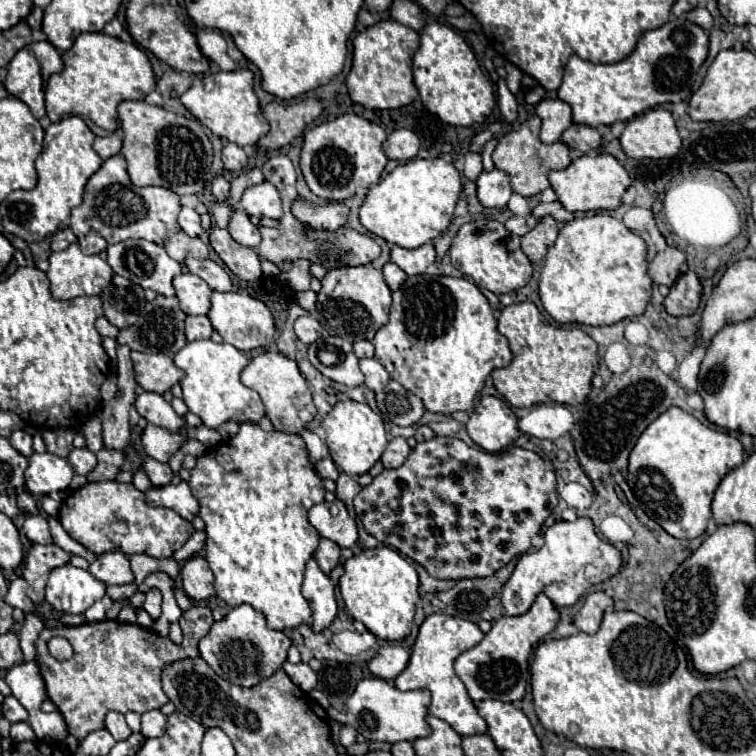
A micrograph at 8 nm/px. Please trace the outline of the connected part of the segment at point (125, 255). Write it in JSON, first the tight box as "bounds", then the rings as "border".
{"bounds":[106,240,182,296],"border":[[[124,240],[120,244],[108,246],[106,252],[108,252],[108,264],[116,274],[132,280],[134,284],[140,284],[142,288],[152,288],[154,292],[158,292],[162,296],[174,294],[172,278],[180,274],[182,266],[176,260],[172,260],[162,246],[146,242],[146,240]]]}

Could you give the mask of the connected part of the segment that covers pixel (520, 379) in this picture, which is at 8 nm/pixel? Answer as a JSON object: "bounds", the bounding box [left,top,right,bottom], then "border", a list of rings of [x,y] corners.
{"bounds":[492,302,598,408],"border":[[[520,302],[510,304],[500,312],[498,318],[498,330],[508,338],[510,350],[514,354],[512,362],[504,368],[498,368],[492,372],[492,380],[496,390],[516,408],[526,408],[534,404],[548,404],[548,402],[560,402],[578,406],[586,400],[586,396],[592,390],[592,376],[594,368],[598,366],[598,344],[580,328],[562,328],[562,326],[550,326],[546,318],[540,314],[540,310],[532,302]]]}

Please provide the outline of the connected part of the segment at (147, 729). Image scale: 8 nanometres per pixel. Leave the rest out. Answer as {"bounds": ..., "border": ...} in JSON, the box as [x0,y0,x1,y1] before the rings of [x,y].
{"bounds":[142,710,166,738],"border":[[[150,710],[142,714],[142,734],[146,738],[162,736],[166,728],[166,716],[160,710]]]}

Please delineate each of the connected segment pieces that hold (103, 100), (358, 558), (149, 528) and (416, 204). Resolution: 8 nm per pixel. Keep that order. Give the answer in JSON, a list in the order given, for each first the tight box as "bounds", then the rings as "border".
[{"bounds":[44,32,156,132],"border":[[[102,32],[80,34],[74,40],[74,46],[68,52],[62,52],[62,62],[64,70],[50,76],[44,92],[46,114],[52,122],[60,122],[64,116],[74,114],[106,132],[116,132],[118,104],[124,100],[144,100],[146,94],[156,88],[154,72],[144,50]]]},{"bounds":[340,546,418,640],"border":[[[390,546],[362,550],[344,564],[346,572],[340,578],[340,592],[348,614],[362,622],[376,638],[404,640],[414,624],[414,610],[418,602],[418,573],[414,566]]]},{"bounds":[58,480,196,558],"border":[[[116,480],[88,482],[86,486],[72,492],[62,502],[58,520],[76,542],[94,554],[116,550],[124,552],[126,556],[148,554],[152,558],[168,558],[196,532],[194,526],[174,510],[150,506],[144,492],[136,490],[134,484],[122,484]]]},{"bounds":[360,158,462,248],"border":[[[442,158],[408,160],[396,166],[384,180],[374,184],[360,208],[360,222],[372,234],[402,248],[420,248],[440,236],[454,218],[458,196],[462,194],[462,174],[452,162]]]}]

